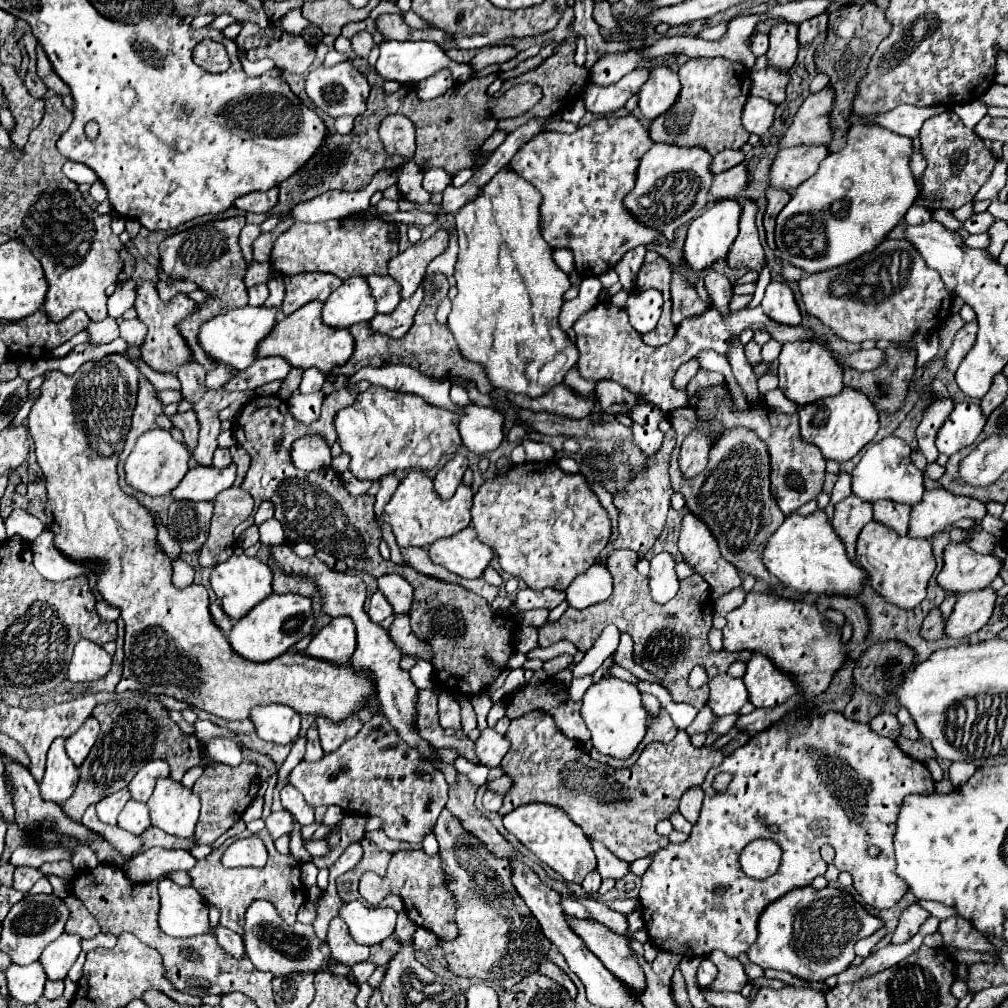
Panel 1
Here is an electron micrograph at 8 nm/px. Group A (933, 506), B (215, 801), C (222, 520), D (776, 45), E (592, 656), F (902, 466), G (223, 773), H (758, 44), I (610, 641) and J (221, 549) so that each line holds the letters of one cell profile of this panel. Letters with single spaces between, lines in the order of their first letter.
A
B G
C J
D
E I
F
H

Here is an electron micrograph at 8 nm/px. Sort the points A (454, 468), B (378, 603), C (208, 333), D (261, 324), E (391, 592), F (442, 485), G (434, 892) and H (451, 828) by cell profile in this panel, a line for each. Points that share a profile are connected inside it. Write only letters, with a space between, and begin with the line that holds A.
A F
B
C D
E
G
H

